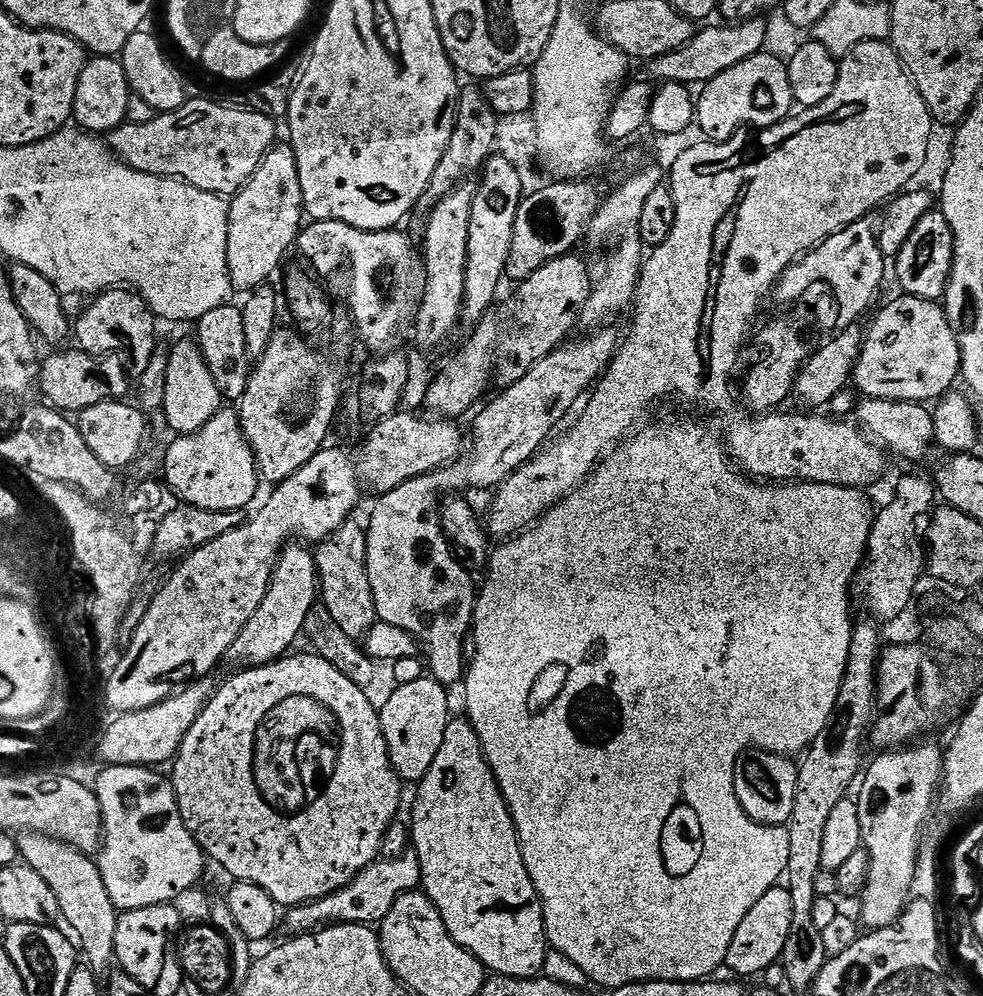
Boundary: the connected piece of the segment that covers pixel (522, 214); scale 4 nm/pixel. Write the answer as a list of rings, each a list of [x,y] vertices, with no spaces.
[[[583,179],[567,182],[551,182],[545,188],[537,192],[529,191],[518,206],[518,214],[514,218],[514,242],[510,242],[510,256],[508,258],[507,279],[519,282],[530,278],[542,266],[546,266],[551,260],[557,260],[559,256],[567,256],[572,248],[589,231],[596,212],[600,209],[602,196],[599,196],[590,185],[584,184]]]

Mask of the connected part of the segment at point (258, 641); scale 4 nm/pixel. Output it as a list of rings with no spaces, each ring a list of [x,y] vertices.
[[[300,542],[289,543],[275,564],[262,604],[238,634],[238,638],[235,638],[226,655],[227,659],[240,664],[236,666],[241,669],[260,668],[263,664],[284,659],[295,649],[292,647],[295,646],[296,639],[301,639],[307,616],[312,614],[317,604],[318,577],[313,549]]]

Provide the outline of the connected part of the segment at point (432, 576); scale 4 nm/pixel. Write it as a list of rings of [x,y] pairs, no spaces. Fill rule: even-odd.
[[[603,328],[596,330],[601,330],[601,332],[594,333],[589,340],[573,339],[555,348],[550,355],[542,358],[530,369],[526,378],[518,378],[518,382],[507,385],[501,391],[504,393],[497,400],[490,401],[489,399],[475,413],[477,416],[476,421],[472,424],[472,436],[470,432],[470,447],[461,455],[460,459],[454,461],[453,464],[439,468],[437,472],[419,476],[410,482],[402,482],[402,486],[383,493],[377,499],[380,501],[377,502],[368,524],[366,523],[368,573],[370,574],[370,590],[374,594],[376,619],[408,631],[416,641],[419,641],[423,651],[425,653],[428,651],[426,660],[430,665],[430,675],[440,684],[459,685],[466,675],[464,639],[467,641],[470,636],[472,616],[476,612],[478,595],[477,585],[472,585],[473,573],[460,565],[460,561],[452,552],[451,544],[444,537],[444,527],[440,521],[442,497],[445,494],[467,493],[464,492],[467,488],[489,488],[489,490],[499,488],[505,480],[510,479],[523,464],[528,463],[549,443],[553,435],[551,432],[567,418],[568,411],[576,404],[576,399],[580,395],[583,397],[595,385],[608,369],[609,362],[616,357],[622,343],[621,333],[616,333],[612,328]]]

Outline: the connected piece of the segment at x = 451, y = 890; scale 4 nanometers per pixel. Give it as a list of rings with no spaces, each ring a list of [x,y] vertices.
[[[467,718],[449,719],[442,747],[417,788],[420,789],[416,792],[410,819],[411,847],[420,859],[422,891],[434,902],[438,914],[442,914],[442,922],[452,940],[474,954],[489,973],[519,980],[539,977],[550,951],[544,929],[544,907],[526,870],[520,839],[500,783],[490,770],[482,742]]]

